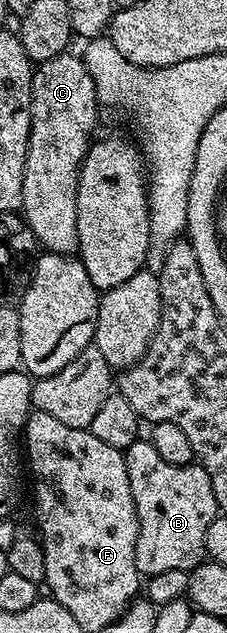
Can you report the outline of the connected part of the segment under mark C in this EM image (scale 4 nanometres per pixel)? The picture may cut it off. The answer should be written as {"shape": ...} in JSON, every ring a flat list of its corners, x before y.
{"shape":[[67,52,60,56,52,56,52,60,41,63,33,71,33,94,31,96,31,132,28,136,27,154,24,160,23,172,23,196,20,207,20,214,23,214,24,225,34,234,34,241,43,251,51,254,68,254,71,256,78,253,78,233,76,232,76,192,78,191,78,177,82,171,82,161,86,158,86,152,90,148,94,125,98,122,98,110,100,103,96,96,96,84,92,84,92,76,88,76,88,68,82,63,81,57,77,53]]}

